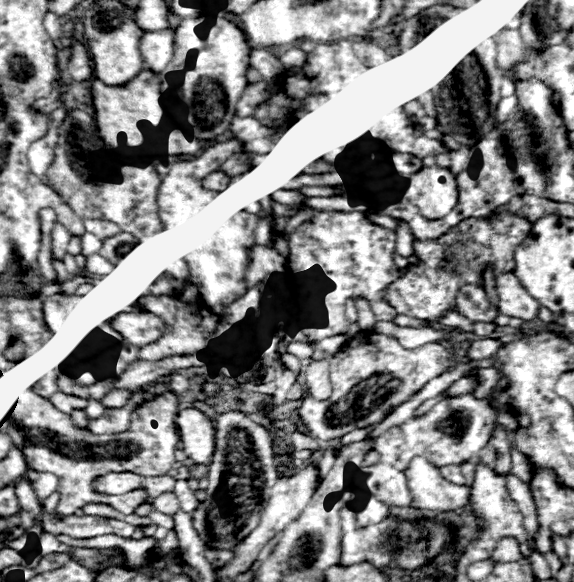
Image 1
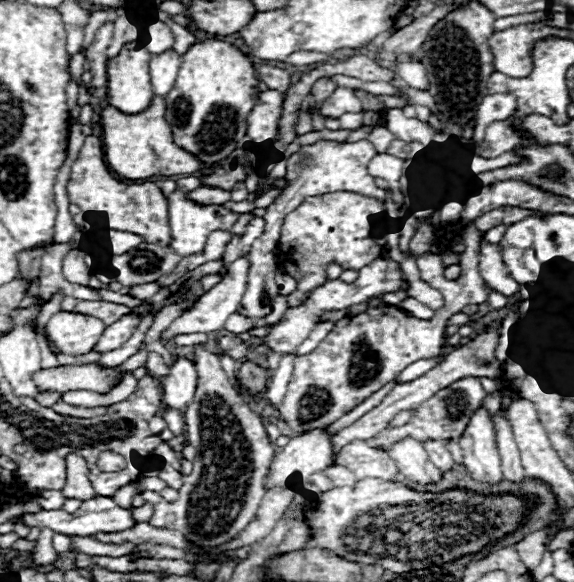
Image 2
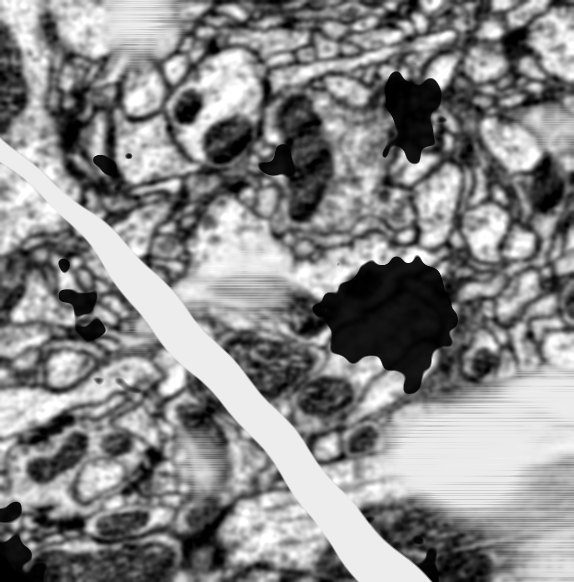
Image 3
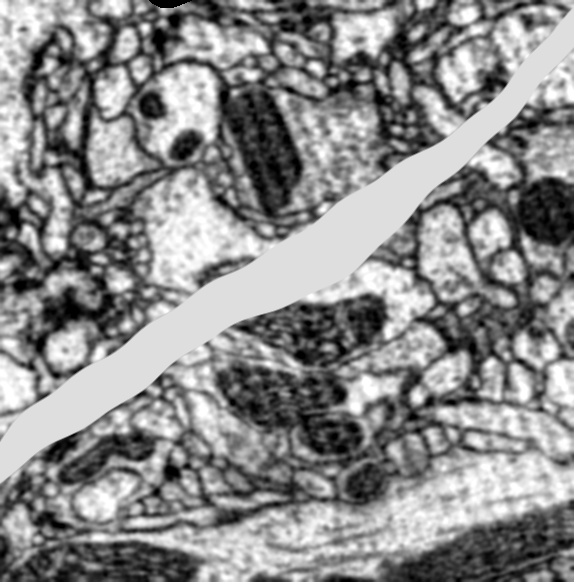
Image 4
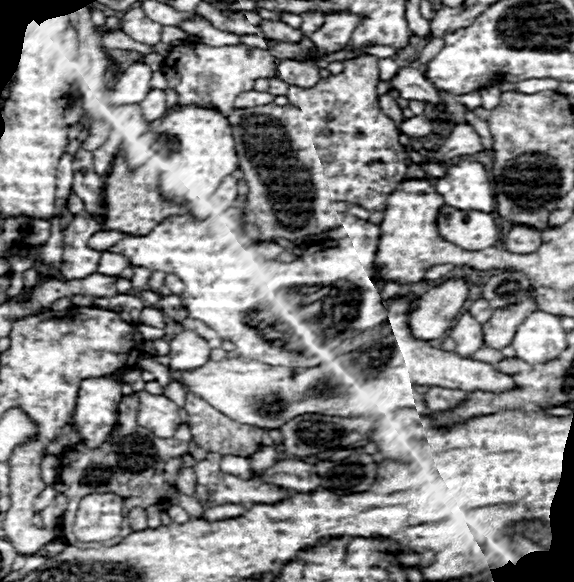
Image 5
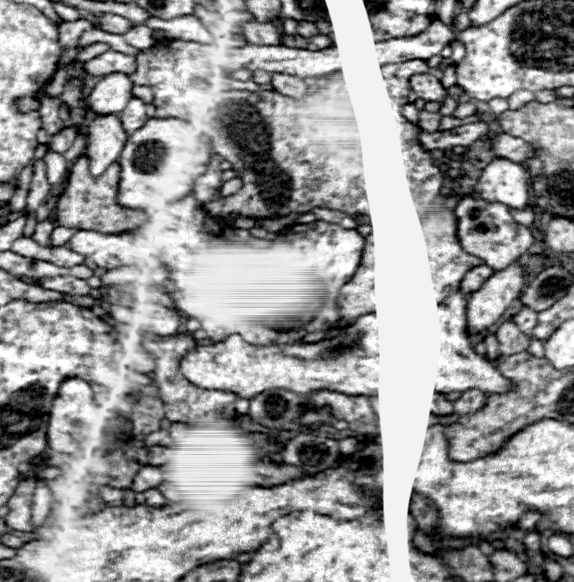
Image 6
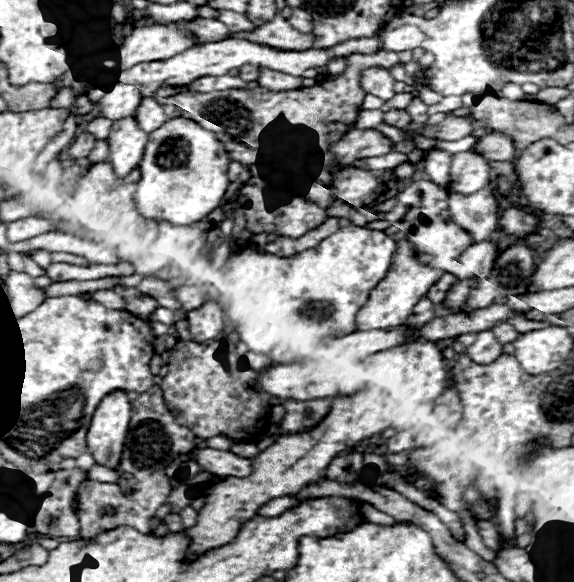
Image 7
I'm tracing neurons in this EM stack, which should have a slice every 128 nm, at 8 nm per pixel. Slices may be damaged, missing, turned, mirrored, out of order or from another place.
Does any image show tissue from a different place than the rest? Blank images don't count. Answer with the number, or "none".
none

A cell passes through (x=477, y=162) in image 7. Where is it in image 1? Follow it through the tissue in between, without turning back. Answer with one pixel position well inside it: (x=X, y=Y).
(x=515, y=302)

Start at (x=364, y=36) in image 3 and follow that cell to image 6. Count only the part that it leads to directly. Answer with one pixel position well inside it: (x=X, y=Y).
(x=267, y=34)

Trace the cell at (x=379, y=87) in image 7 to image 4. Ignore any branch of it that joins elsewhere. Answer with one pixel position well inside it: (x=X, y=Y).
(x=501, y=169)

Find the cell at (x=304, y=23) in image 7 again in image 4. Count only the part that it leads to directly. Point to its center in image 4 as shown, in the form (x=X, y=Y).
(x=322, y=32)

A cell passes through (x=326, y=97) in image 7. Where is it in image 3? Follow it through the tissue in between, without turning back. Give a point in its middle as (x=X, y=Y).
(x=333, y=168)

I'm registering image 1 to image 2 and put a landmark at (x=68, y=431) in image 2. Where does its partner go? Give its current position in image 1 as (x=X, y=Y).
(x=82, y=448)

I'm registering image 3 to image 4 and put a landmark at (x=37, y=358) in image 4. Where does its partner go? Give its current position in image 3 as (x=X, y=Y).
(x=41, y=395)

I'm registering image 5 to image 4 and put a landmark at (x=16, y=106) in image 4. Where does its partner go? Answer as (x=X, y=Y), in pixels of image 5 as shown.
(x=42, y=144)

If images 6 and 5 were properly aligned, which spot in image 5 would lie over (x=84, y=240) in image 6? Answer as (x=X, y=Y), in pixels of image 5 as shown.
(x=116, y=249)

